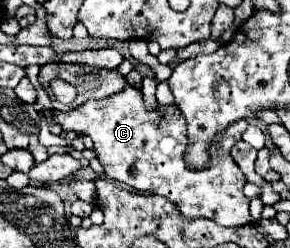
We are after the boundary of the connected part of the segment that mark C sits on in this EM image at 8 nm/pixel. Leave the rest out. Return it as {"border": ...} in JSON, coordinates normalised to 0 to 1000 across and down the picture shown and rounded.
{"border":[[[441,335],[421,367],[379,391],[297,407],[228,456],[172,456],[200,480],[221,528],[262,528],[276,544],[303,544],[324,569],[366,714],[414,730],[483,778],[579,794],[648,883],[717,875],[772,915],[869,899],[869,875],[855,859],[862,802],[848,802],[848,786],[834,778],[848,722],[793,625],[793,601],[834,560],[834,536],[848,528],[855,480],[821,480],[786,528],[738,552],[721,601],[728,633],[717,690],[648,690],[628,649],[641,496],[607,423],[545,423],[538,440],[497,440],[490,367]]]}

